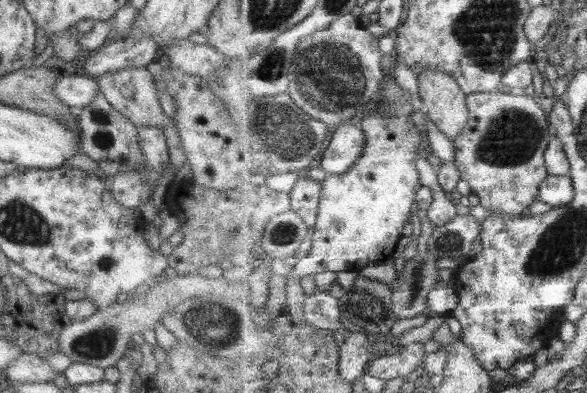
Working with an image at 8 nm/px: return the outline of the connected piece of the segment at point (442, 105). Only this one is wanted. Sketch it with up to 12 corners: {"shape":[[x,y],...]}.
{"shape":[[441,70],[418,76],[430,120],[453,141],[467,127],[467,94]]}

